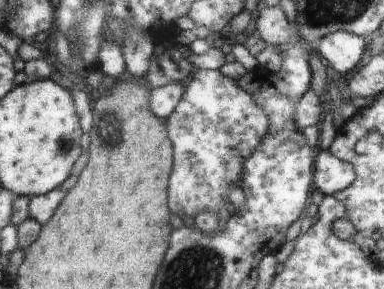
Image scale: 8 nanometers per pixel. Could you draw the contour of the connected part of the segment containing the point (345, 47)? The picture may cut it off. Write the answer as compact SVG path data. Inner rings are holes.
M336 31L324 35L318 41L317 51L328 65L333 77L338 77L352 71L360 63L364 49L366 43L363 37L350 32Z

